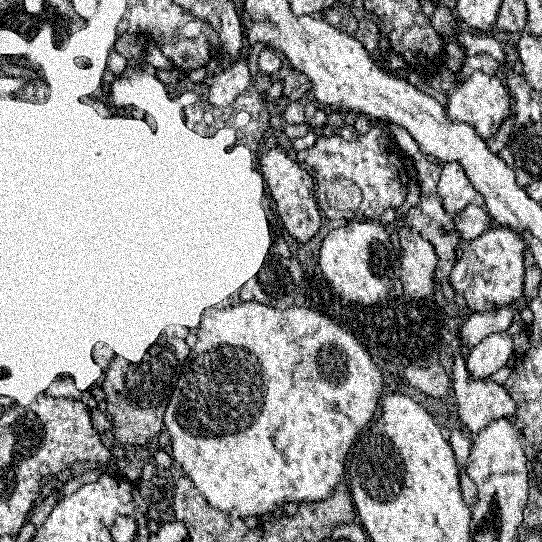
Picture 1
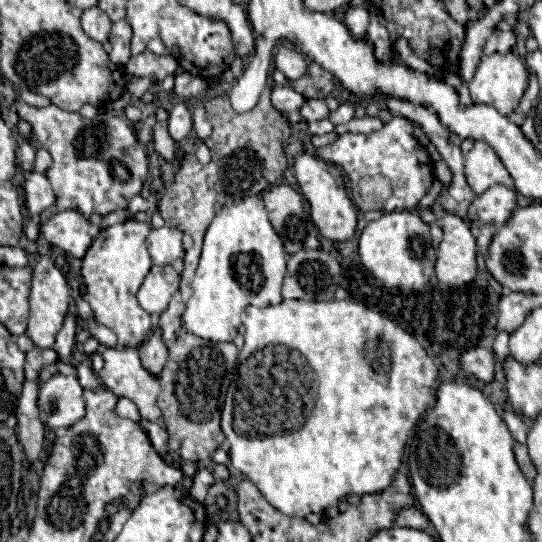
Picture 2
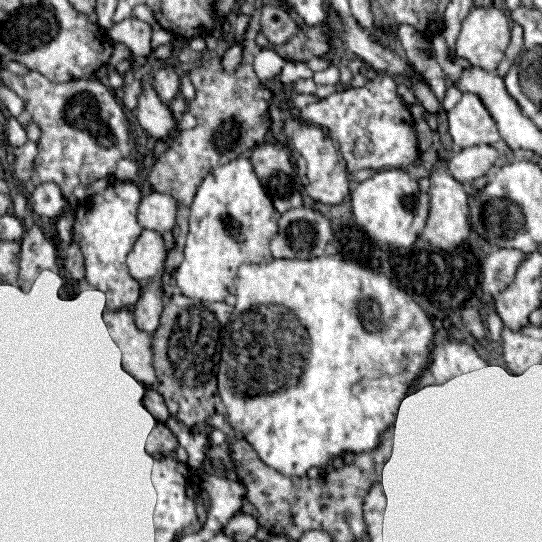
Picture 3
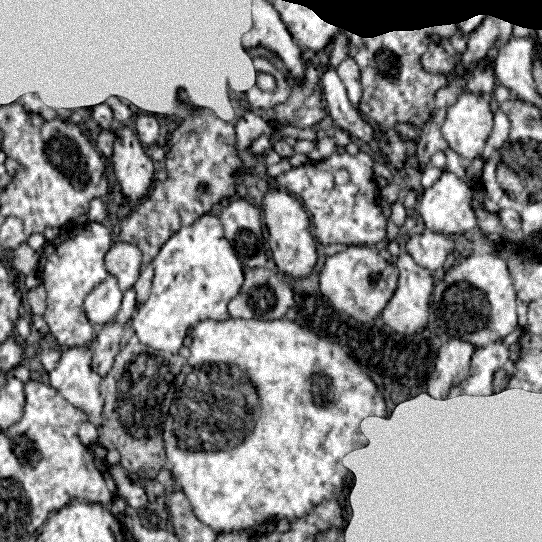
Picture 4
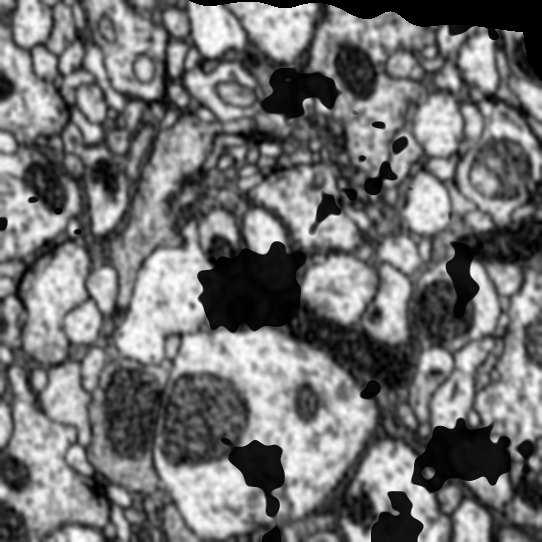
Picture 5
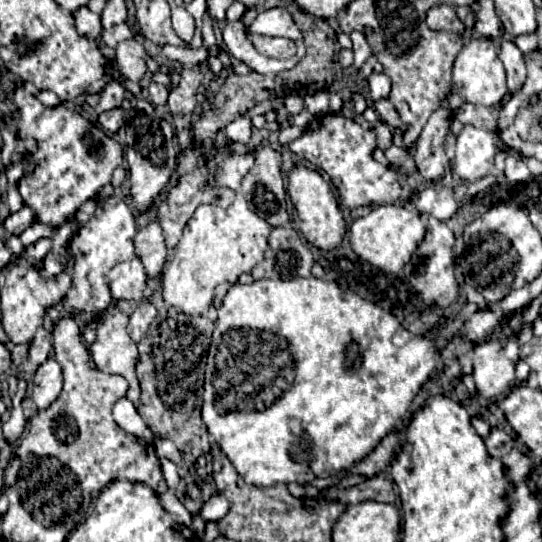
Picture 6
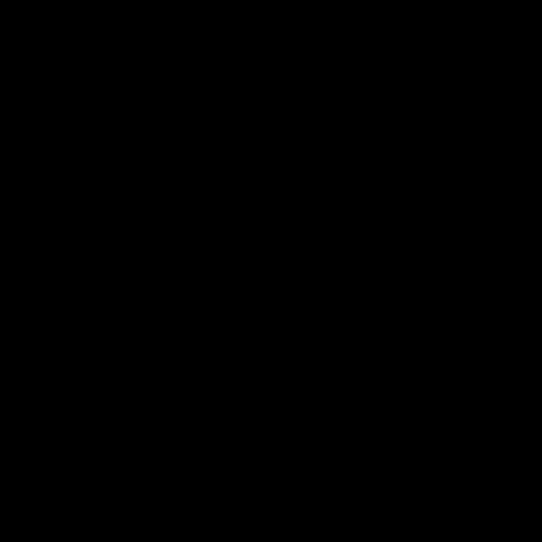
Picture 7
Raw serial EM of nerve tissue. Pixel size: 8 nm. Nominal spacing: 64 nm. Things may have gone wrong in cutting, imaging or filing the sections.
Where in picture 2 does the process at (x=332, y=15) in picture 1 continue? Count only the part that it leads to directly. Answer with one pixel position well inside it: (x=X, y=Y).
(x=357, y=19)

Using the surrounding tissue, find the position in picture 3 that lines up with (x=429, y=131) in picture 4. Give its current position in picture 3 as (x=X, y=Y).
(x=447, y=47)

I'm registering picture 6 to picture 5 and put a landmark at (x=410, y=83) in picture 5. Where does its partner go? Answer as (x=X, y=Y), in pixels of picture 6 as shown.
(x=450, y=33)

